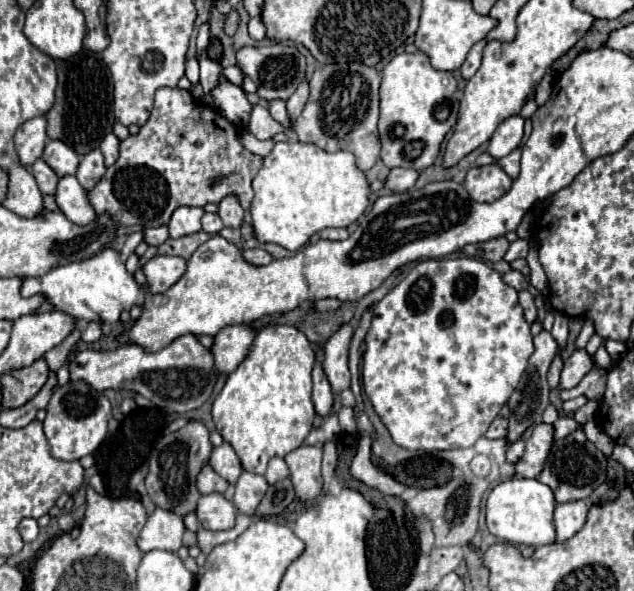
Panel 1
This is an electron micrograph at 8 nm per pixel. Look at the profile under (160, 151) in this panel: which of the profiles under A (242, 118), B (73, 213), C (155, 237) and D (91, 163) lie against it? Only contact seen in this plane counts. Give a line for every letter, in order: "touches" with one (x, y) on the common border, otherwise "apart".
A: touches (225, 117)
B: touches (91, 203)
C: touches (155, 226)
D: touches (98, 180)

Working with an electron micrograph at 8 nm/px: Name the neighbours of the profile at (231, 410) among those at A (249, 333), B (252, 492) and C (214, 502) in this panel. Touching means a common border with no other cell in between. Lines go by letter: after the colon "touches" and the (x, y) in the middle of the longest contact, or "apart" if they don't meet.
A: touches (247, 354)
B: touches (253, 472)
C: apart

